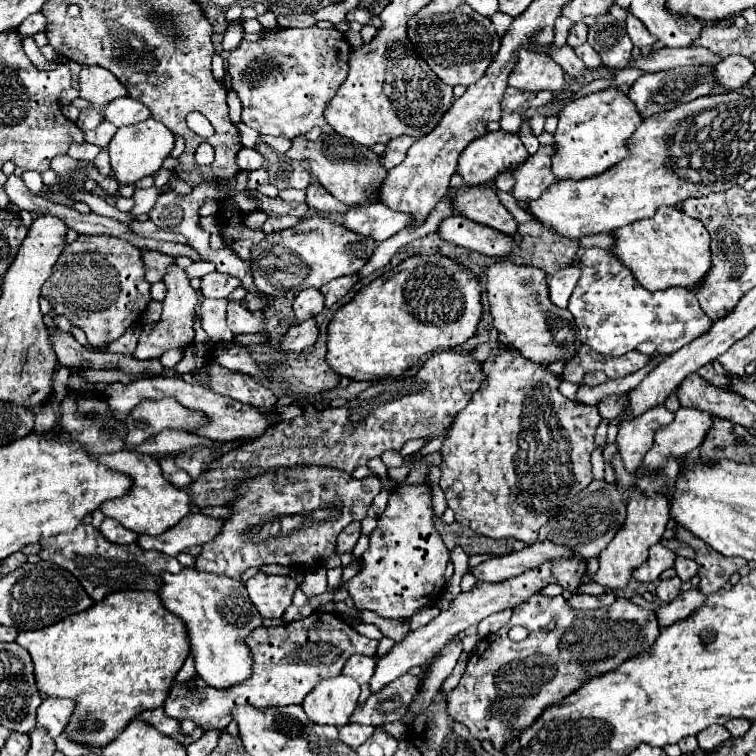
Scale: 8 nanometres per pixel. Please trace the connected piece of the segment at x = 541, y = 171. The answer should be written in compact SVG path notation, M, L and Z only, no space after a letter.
M540 147L536 155L530 155L524 165L512 171L512 177L516 181L512 195L520 207L528 209L528 203L532 199L538 199L554 183L554 175L550 173L552 155L554 147Z

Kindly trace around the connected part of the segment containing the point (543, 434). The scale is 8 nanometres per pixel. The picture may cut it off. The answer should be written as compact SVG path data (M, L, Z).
M504 347L498 355L488 357L488 359L482 363L482 375L484 375L484 381L482 381L480 389L472 393L470 403L454 417L452 425L450 425L448 431L446 431L446 439L444 439L442 449L440 449L440 455L442 455L442 463L440 463L440 471L442 471L440 489L442 489L444 495L446 495L448 507L456 513L456 521L458 521L458 523L468 525L470 529L474 529L476 533L486 535L486 537L494 537L494 539L516 537L516 539L522 539L526 545L530 545L530 543L536 541L538 529L562 507L562 503L564 503L566 499L574 497L574 493L582 491L582 489L592 481L590 455L592 455L592 451L596 449L596 447L594 447L594 433L596 433L596 429L598 429L598 425L600 425L600 415L598 415L598 409L596 409L596 407L568 401L568 399L558 391L558 385L562 383L562 377L550 373L546 363L536 363L536 361L530 361L530 359L522 357L522 355L518 353L518 349Z

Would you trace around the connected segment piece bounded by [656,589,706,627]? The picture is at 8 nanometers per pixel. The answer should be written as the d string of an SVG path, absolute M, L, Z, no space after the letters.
M688 589L684 593L680 593L674 601L662 605L658 611L656 611L656 617L658 617L658 623L662 627L670 627L672 623L688 617L694 609L698 609L700 605L704 605L706 601L706 595L700 591L700 589Z

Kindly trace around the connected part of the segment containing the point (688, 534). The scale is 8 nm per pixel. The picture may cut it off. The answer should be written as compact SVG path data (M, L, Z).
M686 527L674 529L676 539L690 545L696 551L696 563L698 563L698 577L700 577L700 589L710 595L718 591L734 573L738 573L746 563L742 557L722 557L722 553L710 549L702 539L698 539L692 531Z

